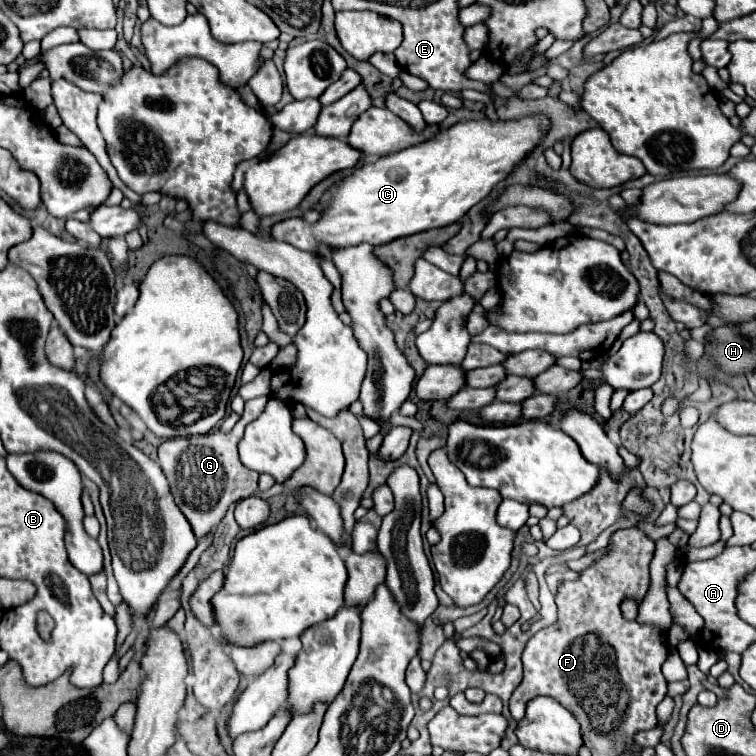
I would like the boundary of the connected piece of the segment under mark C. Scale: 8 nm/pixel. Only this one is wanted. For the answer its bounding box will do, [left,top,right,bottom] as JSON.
[272,114,552,254]

